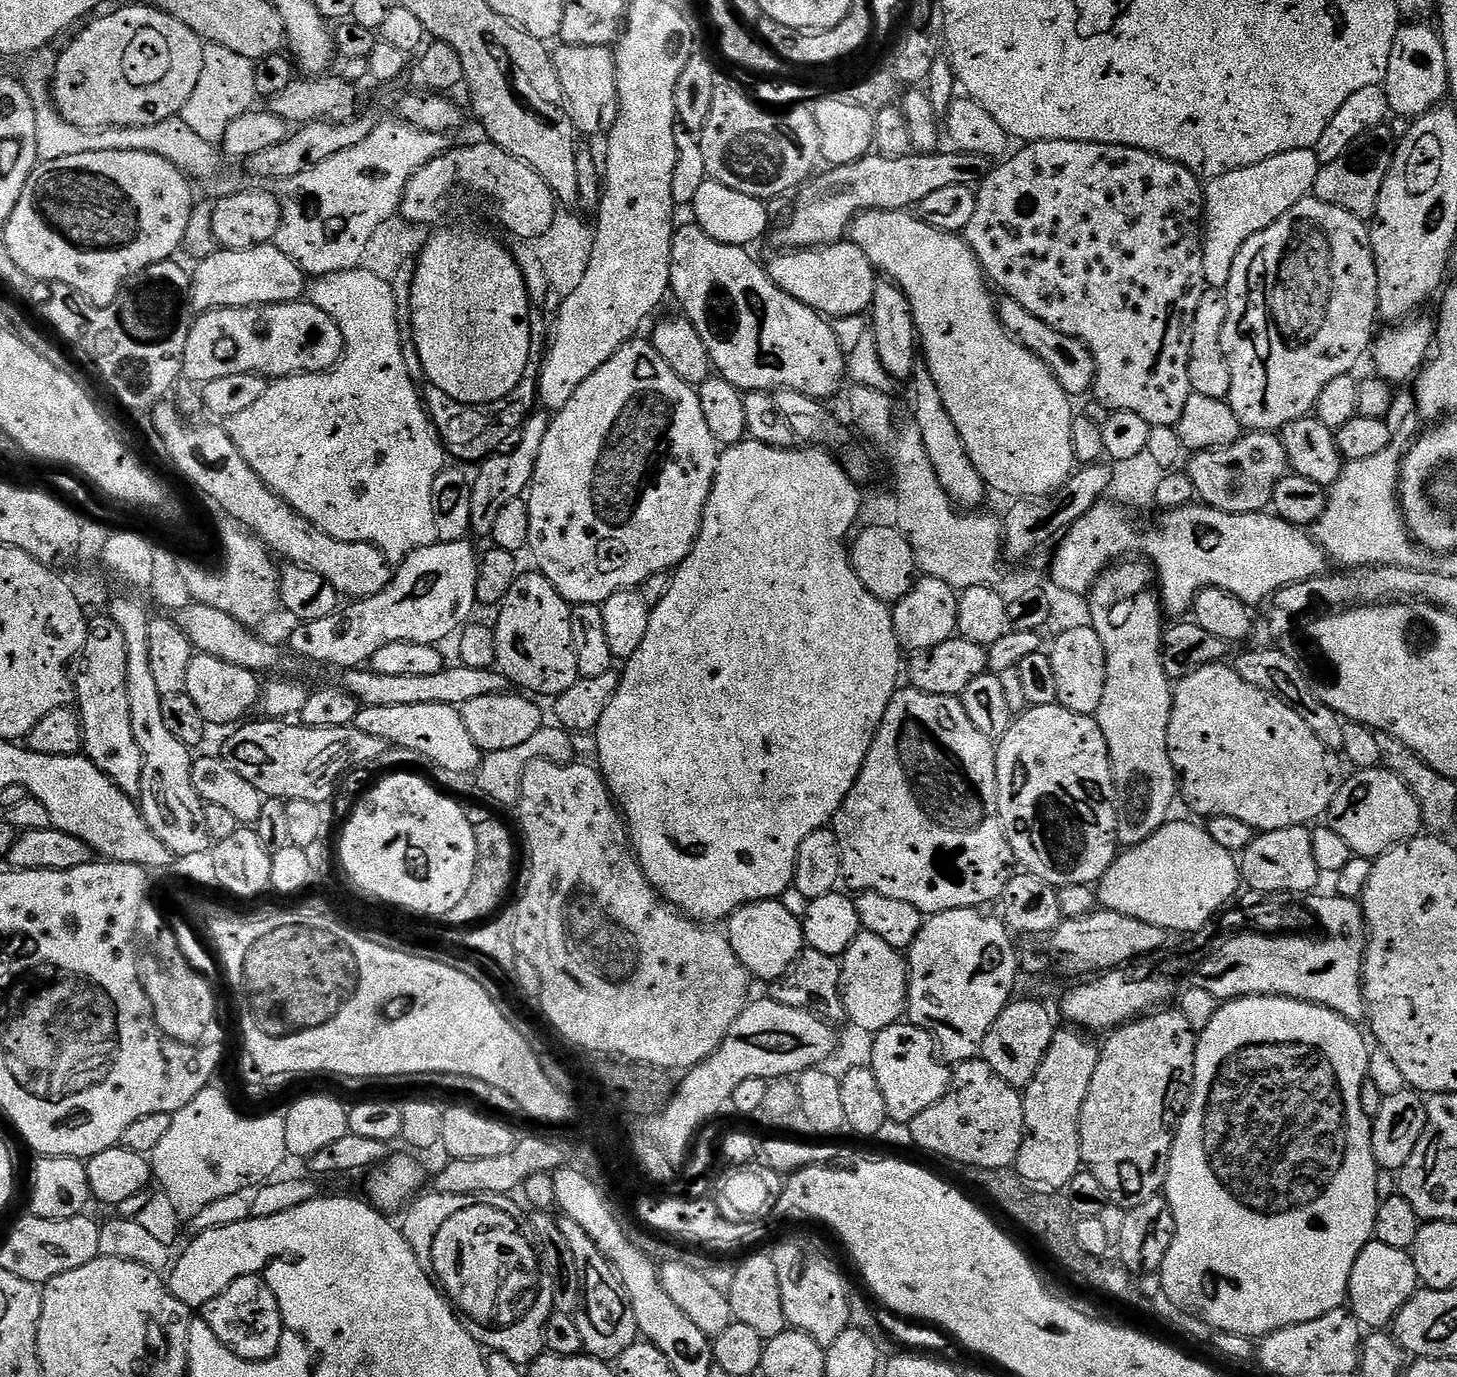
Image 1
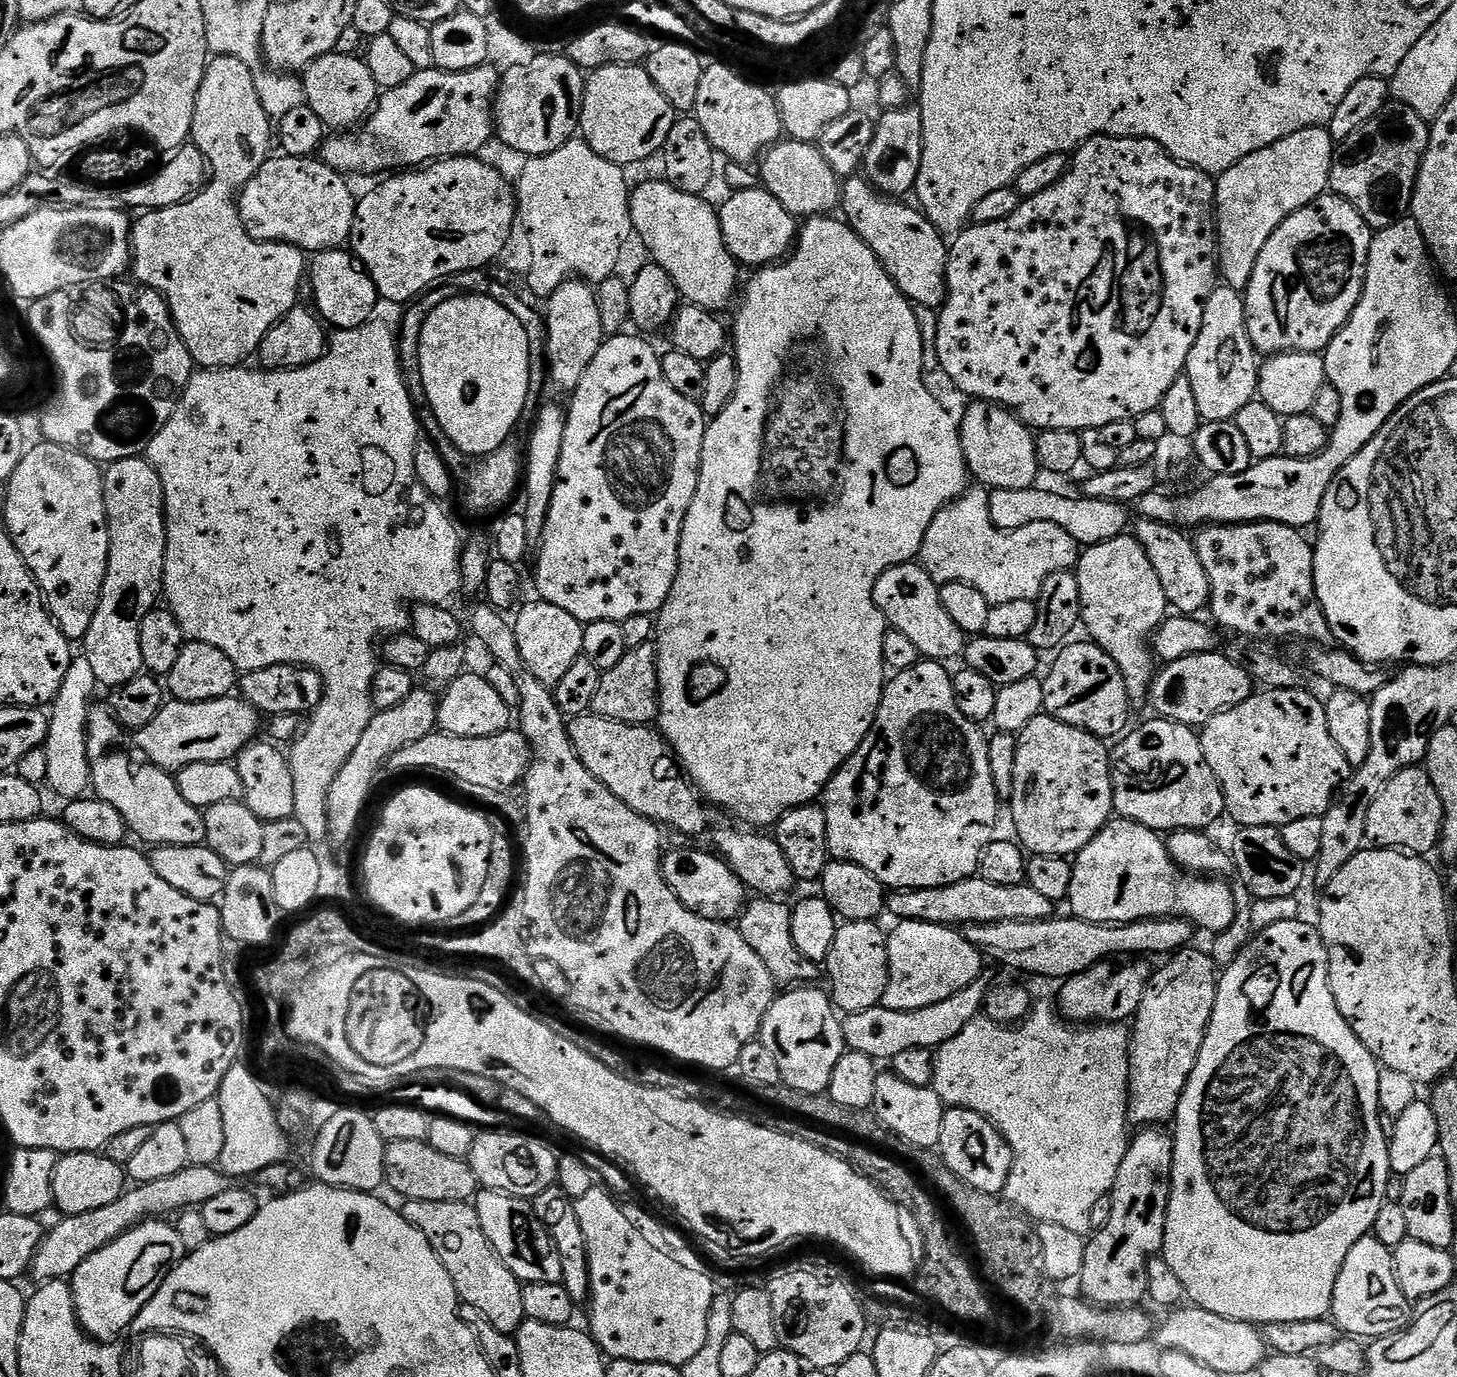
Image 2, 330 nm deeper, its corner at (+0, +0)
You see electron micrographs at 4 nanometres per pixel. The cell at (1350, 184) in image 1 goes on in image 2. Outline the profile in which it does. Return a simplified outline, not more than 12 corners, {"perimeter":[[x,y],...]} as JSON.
{"perimeter":[[1389,103],[1335,145],[1329,189],[1368,227],[1412,207],[1429,121]]}

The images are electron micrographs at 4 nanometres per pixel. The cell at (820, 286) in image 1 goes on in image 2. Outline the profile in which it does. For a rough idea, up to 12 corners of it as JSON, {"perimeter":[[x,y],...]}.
{"perimeter":[[762,186],[718,208],[722,238],[741,265],[793,251],[797,217]]}

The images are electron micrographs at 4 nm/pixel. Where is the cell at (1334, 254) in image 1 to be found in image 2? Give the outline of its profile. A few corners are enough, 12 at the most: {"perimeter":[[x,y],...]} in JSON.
{"perimeter":[[1335,194],[1286,218],[1242,292],[1257,353],[1323,353],[1373,235]]}

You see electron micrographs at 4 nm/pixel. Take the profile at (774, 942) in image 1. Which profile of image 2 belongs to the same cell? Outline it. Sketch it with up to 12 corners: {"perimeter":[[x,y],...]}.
{"perimeter":[[676,848],[664,877],[694,914],[732,922],[744,883],[715,851]]}

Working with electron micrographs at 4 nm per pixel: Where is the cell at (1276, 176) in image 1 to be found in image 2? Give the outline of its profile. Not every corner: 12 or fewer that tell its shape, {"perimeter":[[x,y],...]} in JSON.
{"perimeter":[[1327,127],[1216,180],[1218,276],[1247,288],[1270,234],[1329,191]]}

